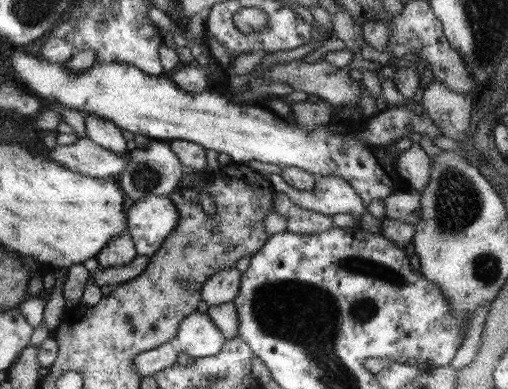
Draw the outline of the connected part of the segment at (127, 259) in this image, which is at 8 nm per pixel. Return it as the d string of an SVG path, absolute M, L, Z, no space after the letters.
M126 229L120 235L116 234L95 257L103 268L130 265L139 253L135 243Z

